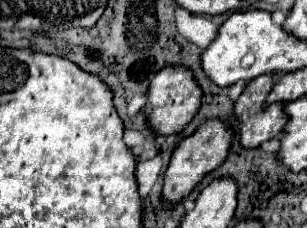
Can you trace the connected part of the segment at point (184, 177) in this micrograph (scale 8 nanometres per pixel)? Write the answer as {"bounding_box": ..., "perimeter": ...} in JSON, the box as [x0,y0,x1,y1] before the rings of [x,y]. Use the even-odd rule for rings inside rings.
{"bounding_box":[161,120,233,204],"perimeter":[[[209,120],[209,122],[201,124],[201,128],[193,136],[183,138],[179,142],[179,146],[173,150],[171,162],[165,170],[165,182],[163,182],[163,190],[161,190],[163,202],[177,204],[183,198],[187,198],[195,190],[195,186],[203,180],[205,174],[213,172],[217,166],[223,164],[223,160],[227,158],[227,150],[231,146],[231,140],[233,140],[233,130],[227,128],[219,120]]]}

